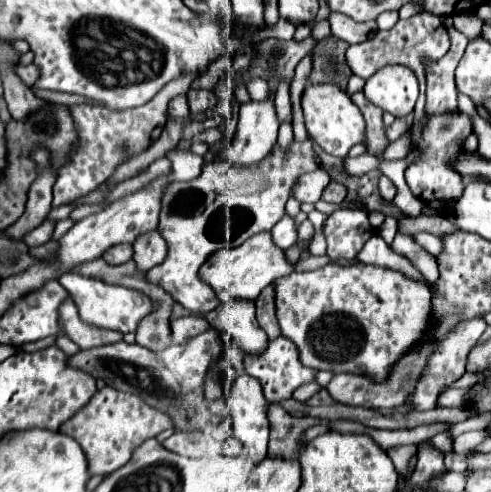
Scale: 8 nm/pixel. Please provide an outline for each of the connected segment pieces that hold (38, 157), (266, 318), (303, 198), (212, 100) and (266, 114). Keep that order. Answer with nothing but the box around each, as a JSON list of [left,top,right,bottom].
[[4,149,56,241],[256,285,280,339],[290,169,330,203],[188,89,218,113],[222,77,278,165]]

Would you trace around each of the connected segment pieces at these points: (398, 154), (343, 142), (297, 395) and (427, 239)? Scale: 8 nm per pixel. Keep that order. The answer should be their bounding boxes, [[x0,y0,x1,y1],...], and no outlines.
[[384,133,410,161],[302,83,366,159],[292,383,320,401],[412,233,442,257]]

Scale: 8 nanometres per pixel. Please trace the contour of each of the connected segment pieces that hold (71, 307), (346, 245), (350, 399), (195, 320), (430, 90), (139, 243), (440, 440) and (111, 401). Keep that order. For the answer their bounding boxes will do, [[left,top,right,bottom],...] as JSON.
[[58,295,122,349],[324,209,374,261],[326,343,430,409],[170,315,210,343],[423,26,468,113],[134,231,166,273],[430,431,453,453],[60,387,172,475]]

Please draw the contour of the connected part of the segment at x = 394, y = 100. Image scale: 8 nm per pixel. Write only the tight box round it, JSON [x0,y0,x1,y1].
[364,65,418,117]

